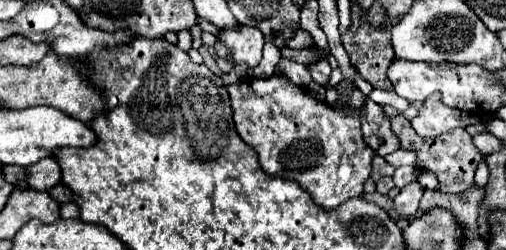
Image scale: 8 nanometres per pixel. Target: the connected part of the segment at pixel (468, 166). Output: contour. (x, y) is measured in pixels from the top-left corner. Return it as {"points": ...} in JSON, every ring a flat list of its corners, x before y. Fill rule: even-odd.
{"points":[[394,117,392,121,392,133,400,139,400,147,414,151,418,155,416,167,420,171,430,171,438,179,436,191,442,193,464,193,468,187,474,185,474,173,478,163,482,161,482,155,476,153,476,147,472,145,472,137,466,133,466,129,454,129,452,133,446,133,444,137,434,139,422,139,416,137,412,125,404,117]]}

